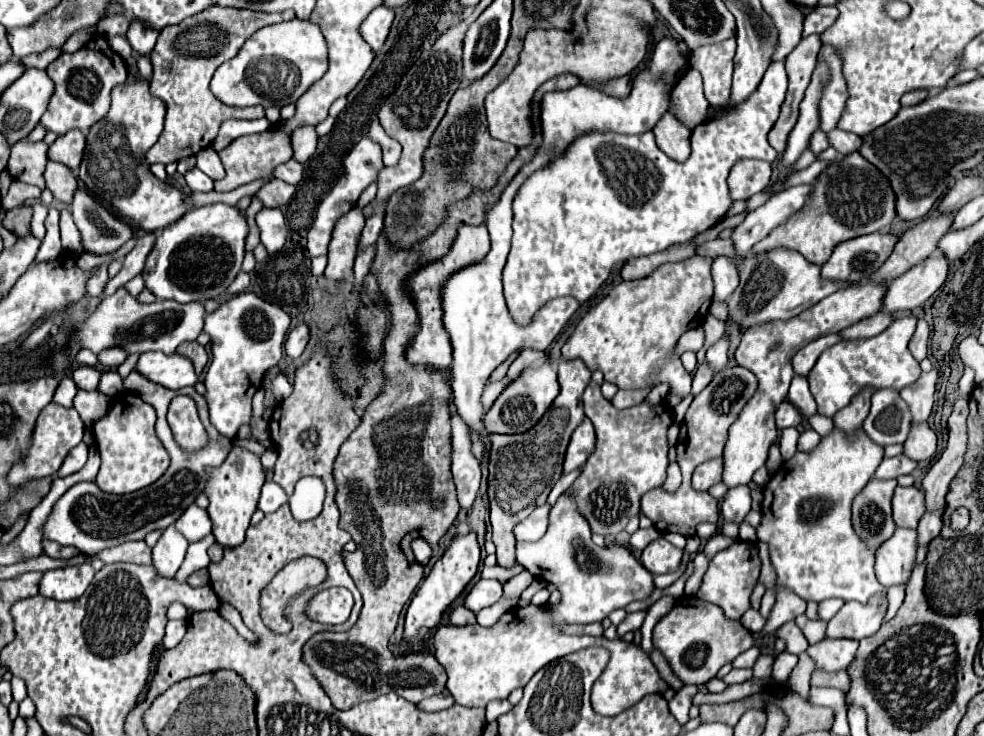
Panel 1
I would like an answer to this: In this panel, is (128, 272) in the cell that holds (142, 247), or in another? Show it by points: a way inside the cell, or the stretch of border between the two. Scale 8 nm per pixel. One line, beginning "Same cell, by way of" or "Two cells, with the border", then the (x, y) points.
Same cell, by way of (136, 260)

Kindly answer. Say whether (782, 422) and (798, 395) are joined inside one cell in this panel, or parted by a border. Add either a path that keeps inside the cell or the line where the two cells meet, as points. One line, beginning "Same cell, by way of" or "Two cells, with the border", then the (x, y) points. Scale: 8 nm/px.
Two cells, with the border (786, 401), (790, 402), (795, 408), (797, 408), (797, 410), (801, 413), (801, 416), (803, 416), (803, 418), (805, 419), (805, 421)

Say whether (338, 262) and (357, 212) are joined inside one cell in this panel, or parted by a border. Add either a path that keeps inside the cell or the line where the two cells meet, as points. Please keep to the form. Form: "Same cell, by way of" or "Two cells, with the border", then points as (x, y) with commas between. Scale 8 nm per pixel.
Same cell, by way of (343, 258)

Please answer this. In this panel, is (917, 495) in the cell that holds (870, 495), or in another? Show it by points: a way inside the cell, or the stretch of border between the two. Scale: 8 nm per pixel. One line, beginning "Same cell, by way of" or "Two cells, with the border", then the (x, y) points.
Two cells, with the border (898, 485), (895, 488), (894, 496), (892, 497), (893, 520), (895, 521), (895, 524), (898, 527)

